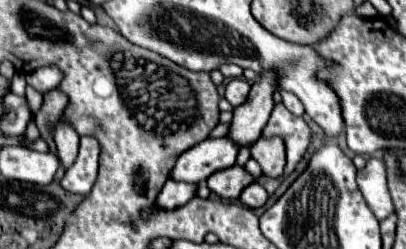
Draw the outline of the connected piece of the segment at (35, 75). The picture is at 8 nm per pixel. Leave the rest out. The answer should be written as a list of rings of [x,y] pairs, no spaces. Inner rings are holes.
[[[51,66],[51,68],[39,68],[39,70],[31,72],[31,74],[27,74],[25,80],[27,80],[27,86],[33,86],[37,92],[43,94],[43,92],[53,90],[55,84],[61,82],[59,74],[61,72],[55,66]]]

